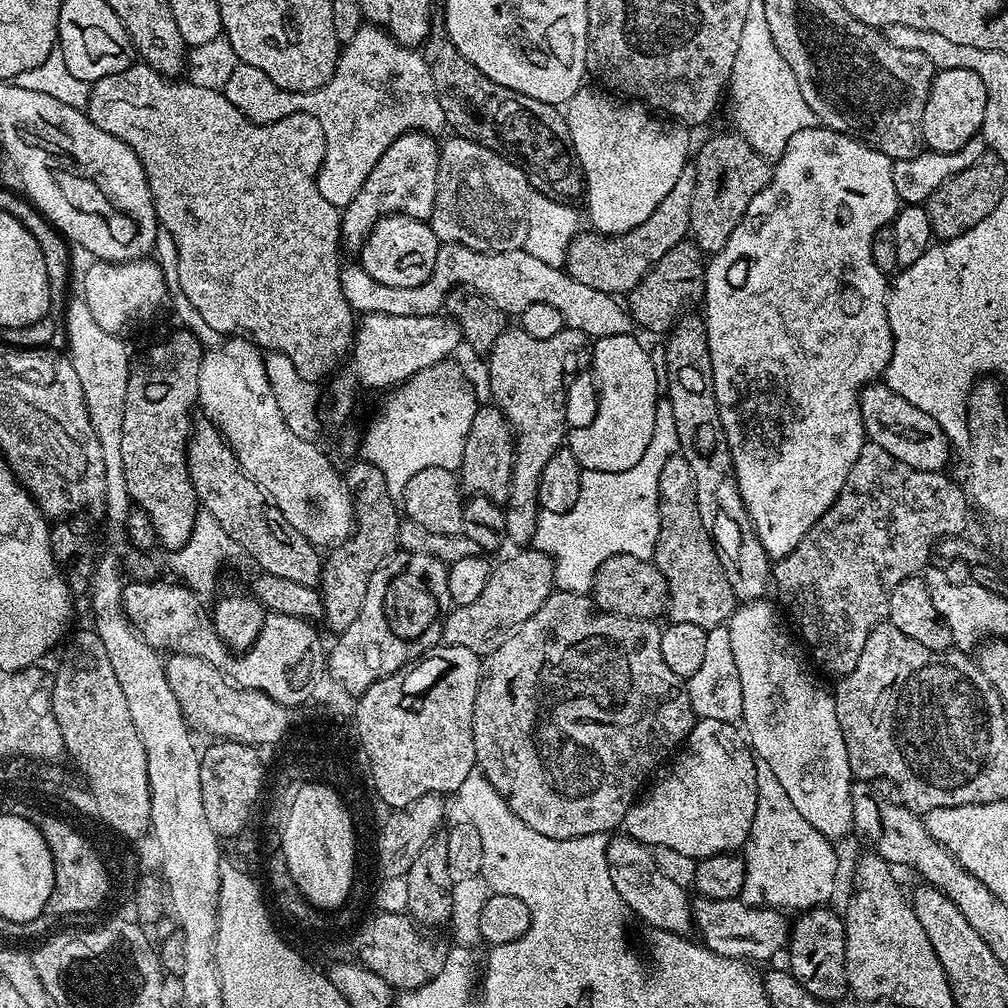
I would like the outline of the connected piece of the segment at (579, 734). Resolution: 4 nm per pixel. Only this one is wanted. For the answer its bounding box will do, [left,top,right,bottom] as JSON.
[472,590,698,840]

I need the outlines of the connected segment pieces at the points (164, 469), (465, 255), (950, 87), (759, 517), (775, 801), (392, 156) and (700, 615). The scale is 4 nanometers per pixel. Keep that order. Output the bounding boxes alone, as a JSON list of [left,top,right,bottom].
[[122,330,206,550],[340,243,634,338],[922,68,986,152],[732,398,866,558],[739,760,836,910],[340,132,441,254],[654,454,738,628]]

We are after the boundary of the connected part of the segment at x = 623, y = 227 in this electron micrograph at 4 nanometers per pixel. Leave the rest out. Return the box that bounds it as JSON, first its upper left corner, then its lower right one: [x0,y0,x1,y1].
[564,86,692,236]

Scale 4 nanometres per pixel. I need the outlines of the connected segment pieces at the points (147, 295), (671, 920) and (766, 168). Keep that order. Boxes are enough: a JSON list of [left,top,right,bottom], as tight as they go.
[[82,259,169,333],[608,834,694,937],[690,135,773,254]]

